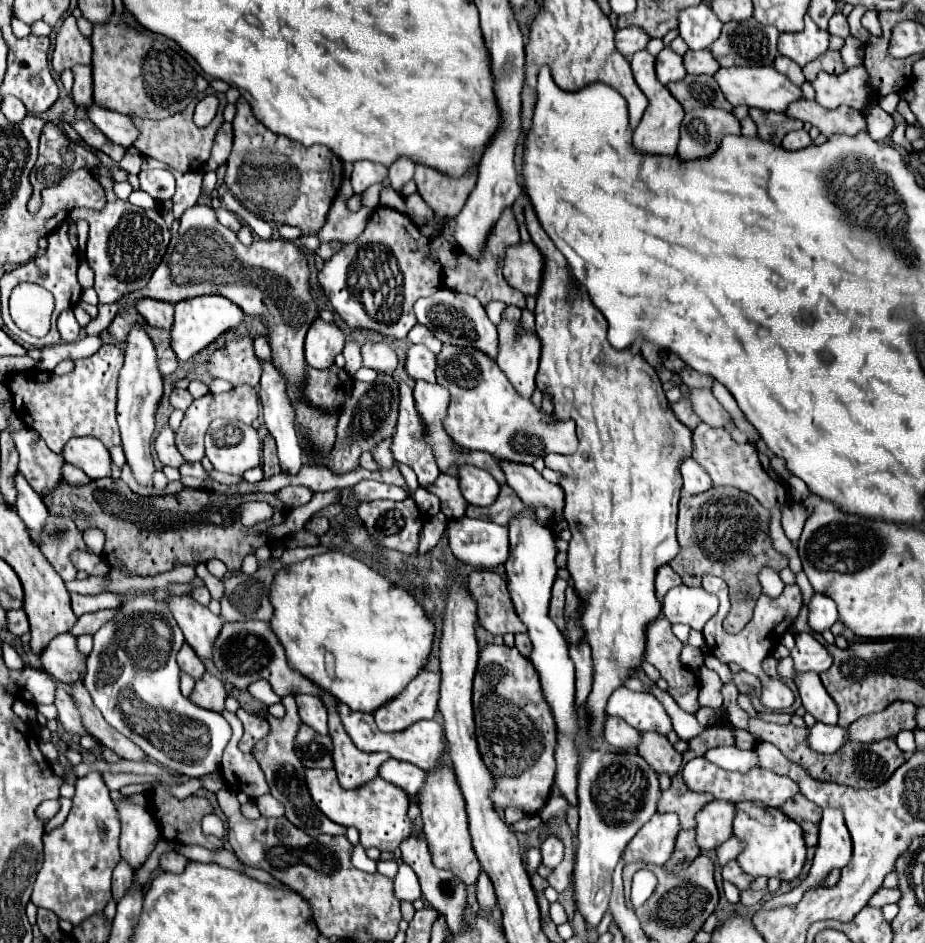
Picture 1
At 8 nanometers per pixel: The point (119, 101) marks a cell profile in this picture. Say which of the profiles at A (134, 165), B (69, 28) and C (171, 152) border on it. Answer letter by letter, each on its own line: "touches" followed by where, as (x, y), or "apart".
A: apart
B: touches (91, 50)
C: touches (172, 114)

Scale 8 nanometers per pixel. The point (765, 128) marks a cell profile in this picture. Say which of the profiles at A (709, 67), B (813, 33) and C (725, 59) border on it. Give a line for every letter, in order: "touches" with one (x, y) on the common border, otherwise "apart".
A: apart
B: apart
C: apart

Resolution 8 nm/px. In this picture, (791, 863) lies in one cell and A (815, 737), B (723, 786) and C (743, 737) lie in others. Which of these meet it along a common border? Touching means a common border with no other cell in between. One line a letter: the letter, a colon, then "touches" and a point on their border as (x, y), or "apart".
A: apart
B: touches (757, 803)
C: apart

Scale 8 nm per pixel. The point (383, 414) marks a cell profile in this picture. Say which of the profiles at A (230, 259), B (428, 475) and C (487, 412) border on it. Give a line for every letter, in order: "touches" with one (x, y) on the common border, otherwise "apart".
A: touches (335, 433)
B: touches (398, 409)
C: apart

